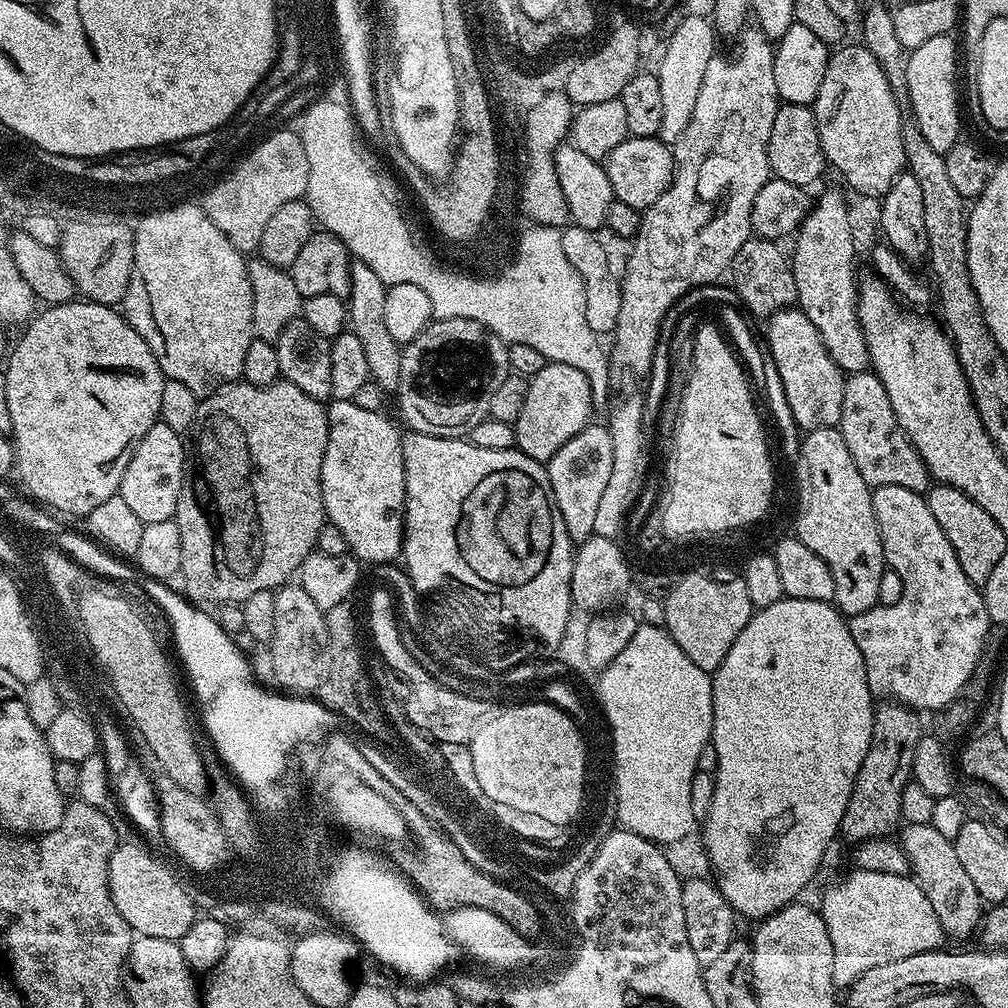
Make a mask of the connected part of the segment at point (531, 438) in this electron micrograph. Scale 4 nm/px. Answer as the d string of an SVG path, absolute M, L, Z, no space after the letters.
M545 363L544 368L528 380L526 403L522 405L522 414L518 414L514 425L516 448L530 458L547 462L562 450L562 446L566 446L566 442L570 442L570 438L574 438L574 434L588 427L592 415L592 391L590 382L586 382L586 374L574 370L574 366Z

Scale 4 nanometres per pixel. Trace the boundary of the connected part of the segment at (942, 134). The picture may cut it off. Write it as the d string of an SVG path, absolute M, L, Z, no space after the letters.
M951 35L930 38L922 46L907 53L906 86L908 104L918 130L934 150L945 153L950 151L960 136L960 104L956 101L956 44Z

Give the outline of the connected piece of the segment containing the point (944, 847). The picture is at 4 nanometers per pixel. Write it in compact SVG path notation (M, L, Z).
M909 824L903 830L904 833L899 833L898 843L904 849L916 885L922 894L926 894L926 898L930 898L930 906L934 906L934 914L938 914L945 937L964 940L971 932L973 935L982 919L982 901L978 890L974 890L974 882L966 875L962 862L958 862L955 843L938 834L932 824Z

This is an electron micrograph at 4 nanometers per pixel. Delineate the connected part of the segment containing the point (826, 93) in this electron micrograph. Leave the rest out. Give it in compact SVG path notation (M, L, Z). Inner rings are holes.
M845 43L829 55L826 66L826 78L822 78L822 87L818 89L818 98L814 105L816 125L822 142L824 159L840 171L840 176L860 196L882 198L894 182L894 178L905 171L904 147L902 146L902 106L886 82L886 74L878 60L863 43Z

